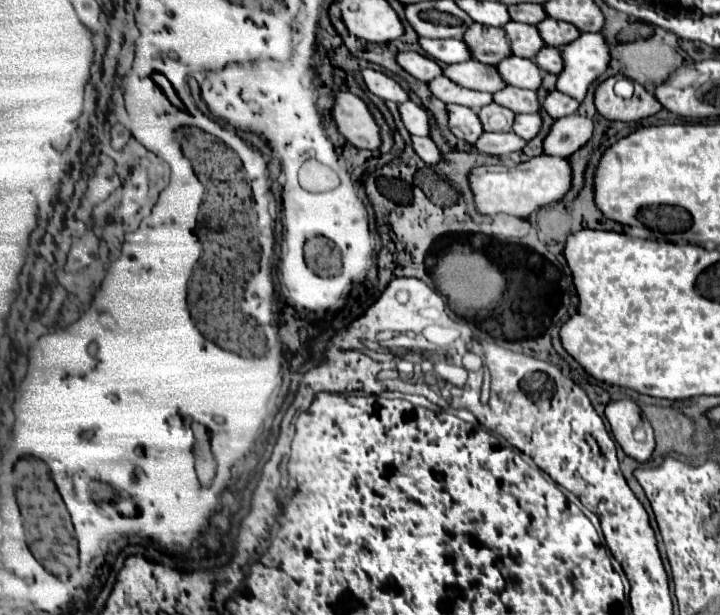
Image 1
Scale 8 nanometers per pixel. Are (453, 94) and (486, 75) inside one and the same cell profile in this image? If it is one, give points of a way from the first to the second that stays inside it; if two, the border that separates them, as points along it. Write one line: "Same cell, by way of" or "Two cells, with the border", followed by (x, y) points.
Two cells, with the border (443, 75), (446, 75), (456, 84), (464, 86), (464, 88), (489, 92), (493, 95)

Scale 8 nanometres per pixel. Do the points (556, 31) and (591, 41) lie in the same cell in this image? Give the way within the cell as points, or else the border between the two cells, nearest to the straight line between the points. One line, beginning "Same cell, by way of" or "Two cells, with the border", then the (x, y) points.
Two cells, with the border (561, 49), (564, 46), (570, 44), (570, 42), (576, 40), (576, 38), (578, 38), (578, 36), (580, 36), (581, 33)

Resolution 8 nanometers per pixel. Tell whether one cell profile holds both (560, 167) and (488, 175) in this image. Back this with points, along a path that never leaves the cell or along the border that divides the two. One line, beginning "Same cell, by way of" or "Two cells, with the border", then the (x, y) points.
Same cell, by way of (538, 174)

